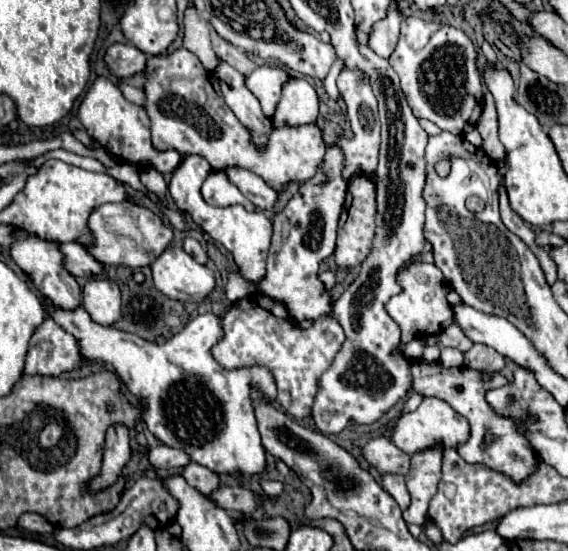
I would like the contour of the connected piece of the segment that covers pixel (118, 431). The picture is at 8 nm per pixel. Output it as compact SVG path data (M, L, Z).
M114 423L106 431L106 445L104 445L104 463L102 471L96 479L88 483L92 491L100 491L108 485L112 485L118 475L122 473L122 467L130 459L130 445L128 445L128 427L122 423Z

